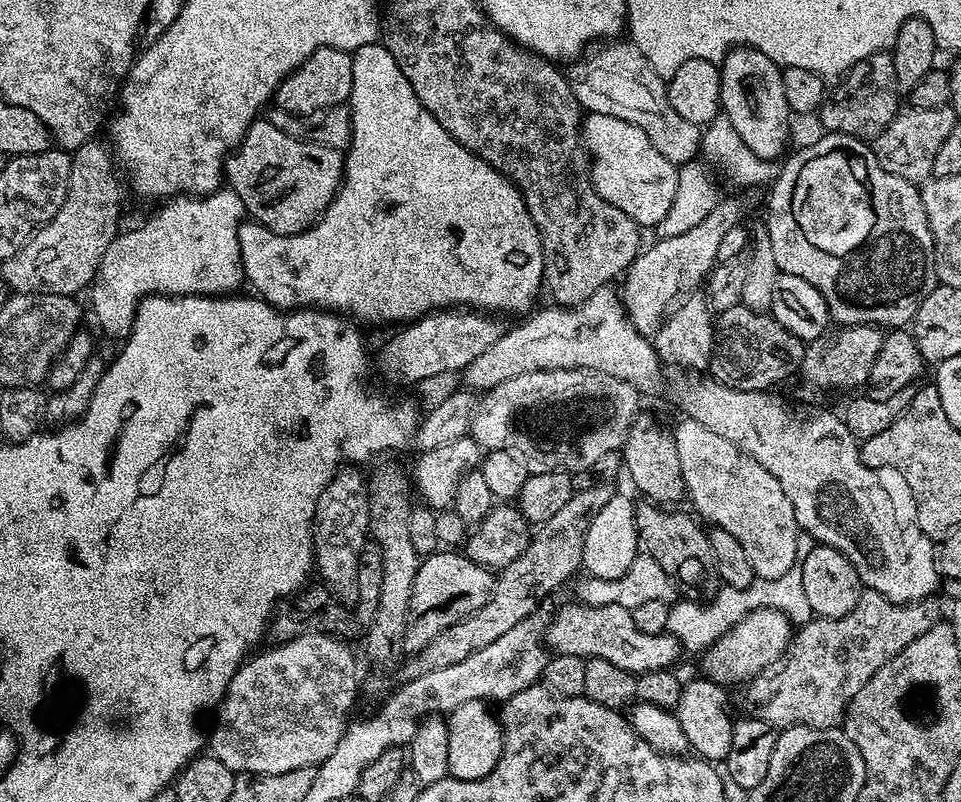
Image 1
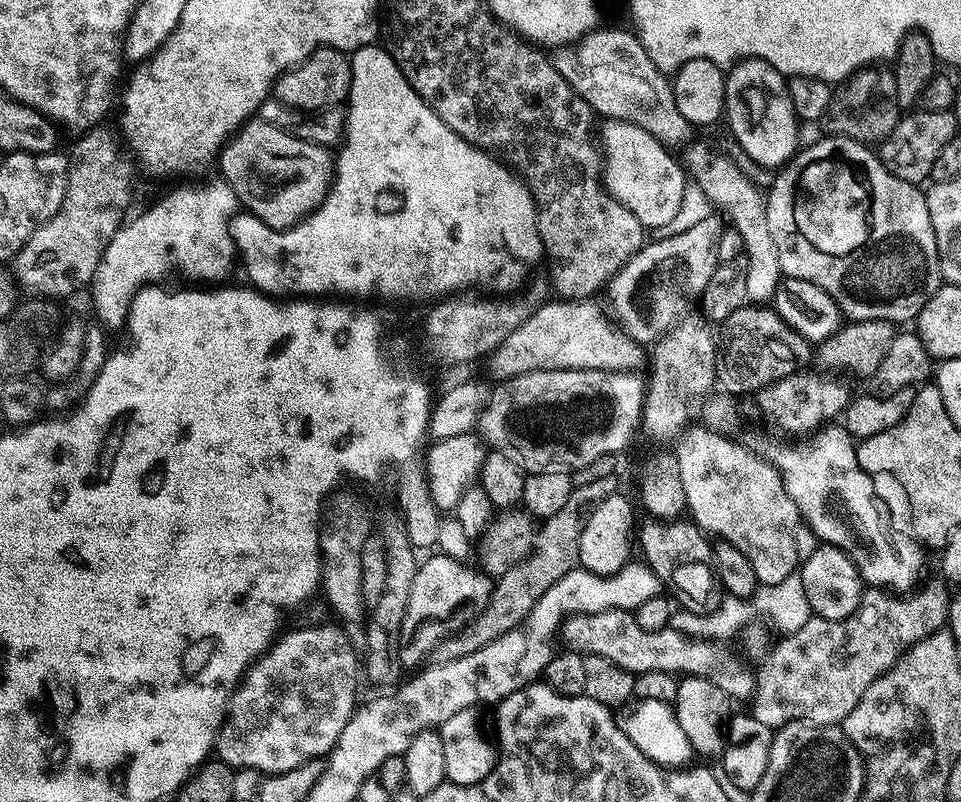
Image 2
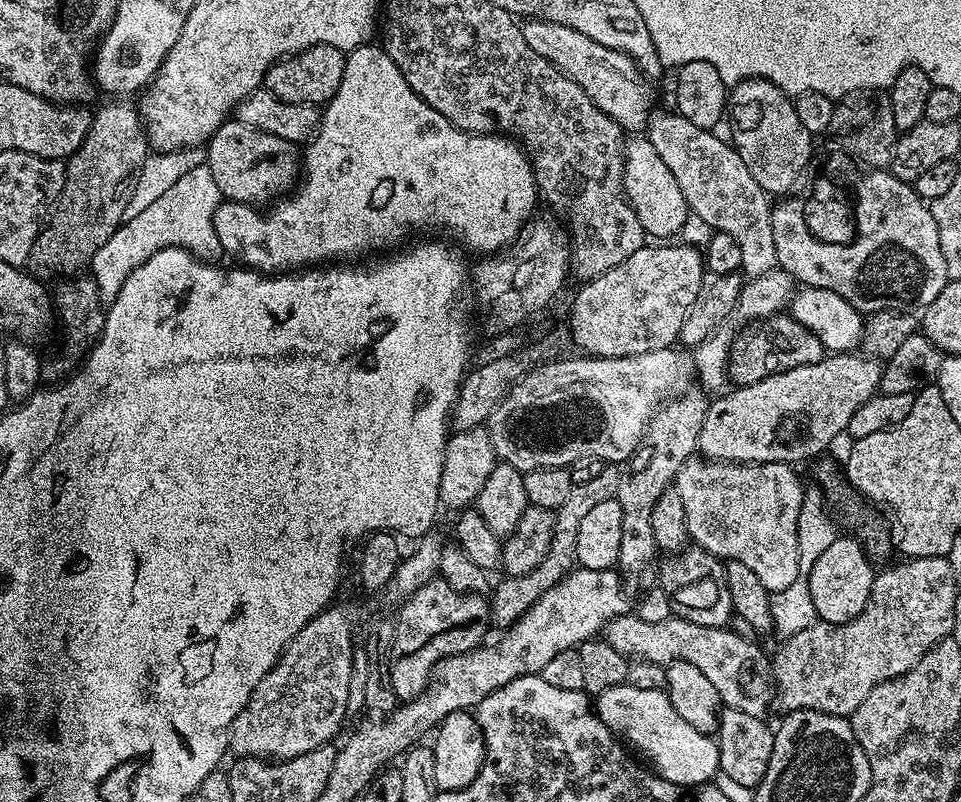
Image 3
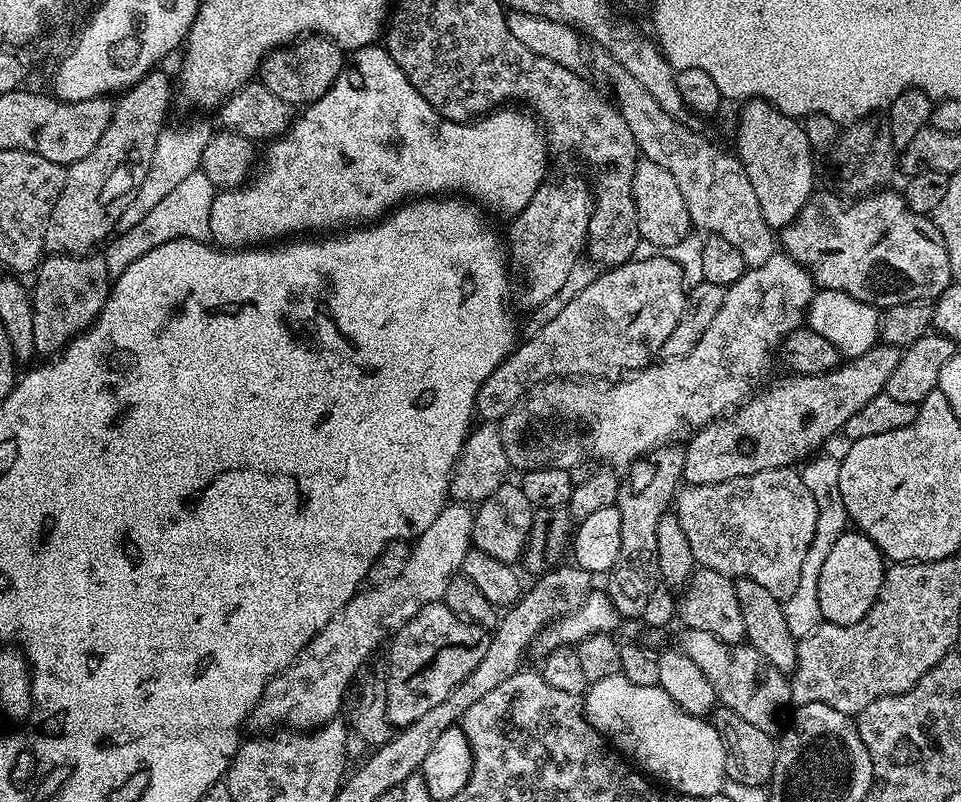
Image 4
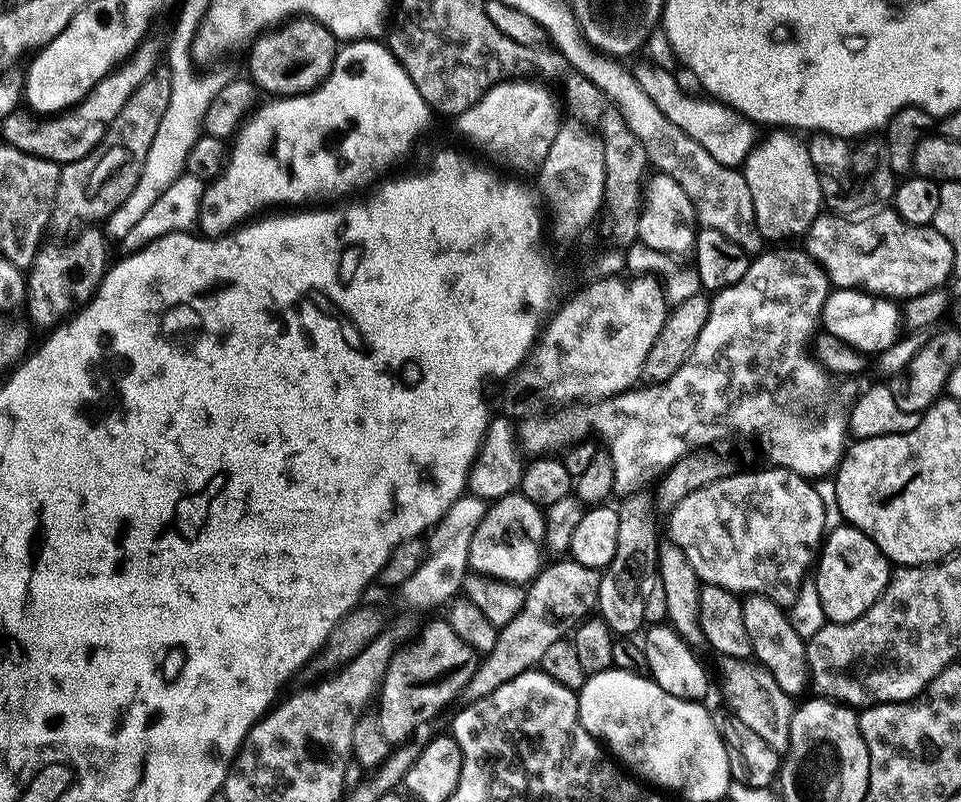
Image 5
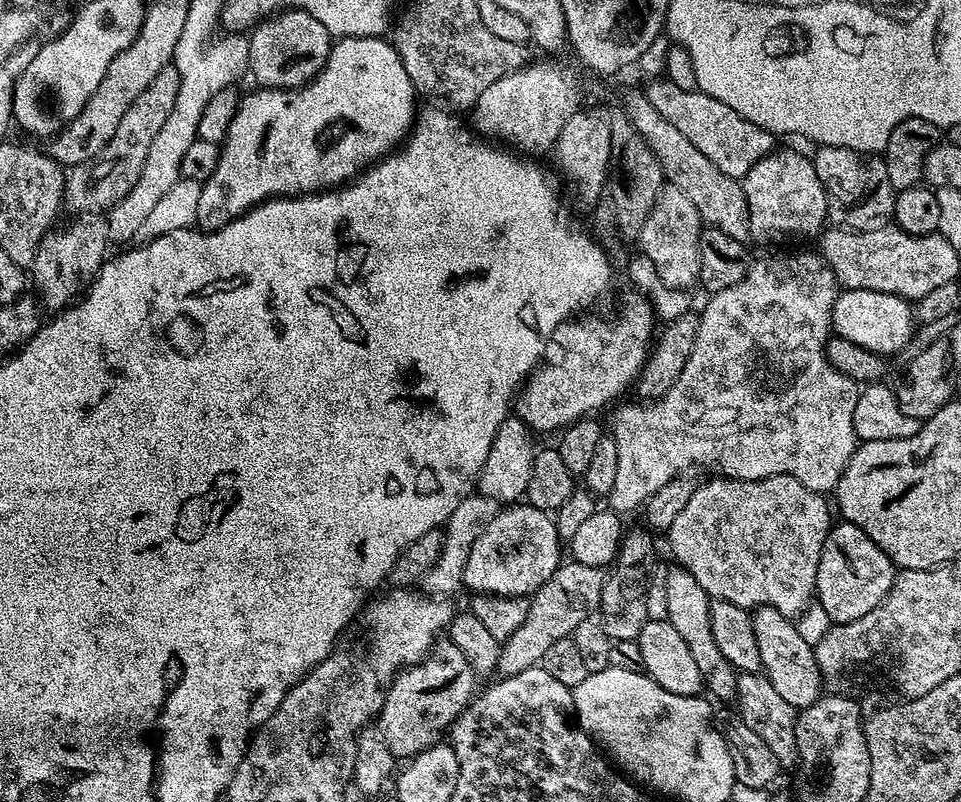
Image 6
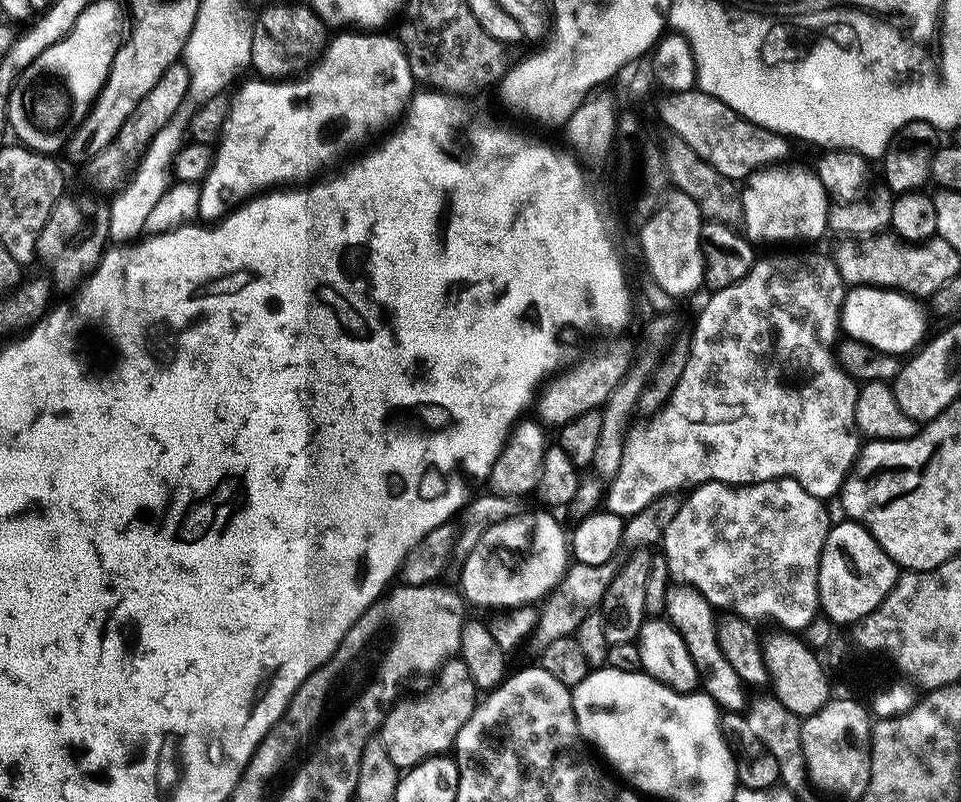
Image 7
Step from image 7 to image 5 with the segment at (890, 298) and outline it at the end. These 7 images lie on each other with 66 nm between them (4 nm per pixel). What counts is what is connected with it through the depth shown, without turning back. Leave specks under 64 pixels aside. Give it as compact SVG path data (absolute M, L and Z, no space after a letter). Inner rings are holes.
M838 288L829 291L820 315L820 323L823 331L829 332L831 336L846 342L859 352L879 354L897 341L902 328L902 312L891 299L873 296L871 292L854 288Z

